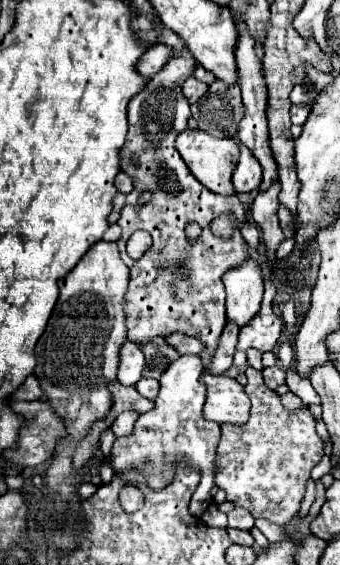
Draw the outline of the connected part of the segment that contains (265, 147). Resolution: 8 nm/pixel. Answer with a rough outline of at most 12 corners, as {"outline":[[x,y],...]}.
{"outline":[[238,24],[238,82],[246,114],[238,140],[264,176],[260,192],[278,180],[268,136],[268,88],[254,38]]}

